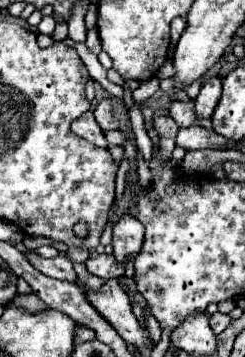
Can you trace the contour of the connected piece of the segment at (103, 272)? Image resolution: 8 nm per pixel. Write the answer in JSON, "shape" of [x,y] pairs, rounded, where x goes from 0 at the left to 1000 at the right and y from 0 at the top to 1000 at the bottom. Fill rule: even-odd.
{"shape":[[[404,711],[396,723],[363,723],[363,734],[347,734],[347,739],[355,739],[355,756],[371,768],[412,773],[420,784],[486,779],[510,762],[510,739],[478,734],[461,711]],[[453,762],[478,762],[478,768],[453,768]]]}

